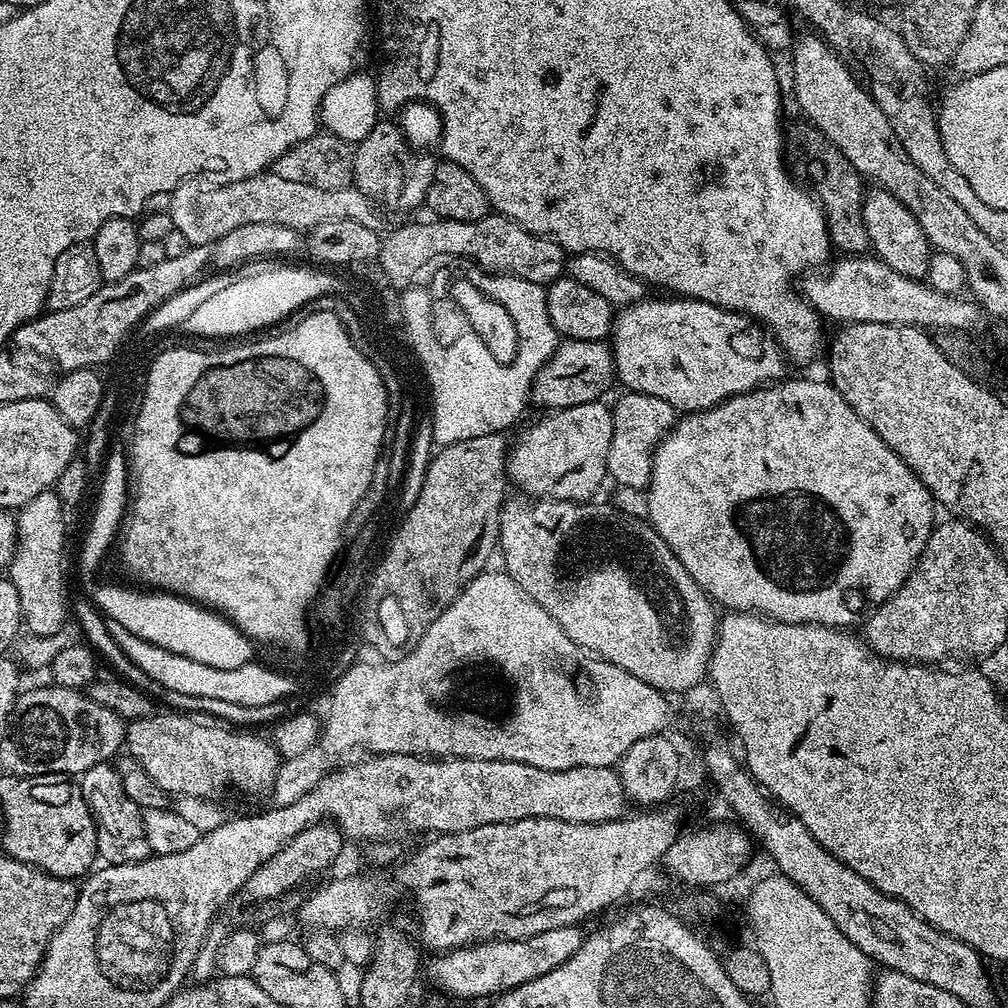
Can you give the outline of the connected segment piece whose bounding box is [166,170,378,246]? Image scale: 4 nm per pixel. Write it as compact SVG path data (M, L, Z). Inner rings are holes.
M273 170L259 172L238 182L220 182L217 188L203 188L195 184L195 179L189 178L177 188L171 189L167 197L166 210L172 219L172 227L180 231L188 242L195 246L197 244L215 245L217 240L222 239L230 230L238 230L238 226L250 226L250 222L274 222L278 226L290 226L297 230L311 230L320 223L330 222L336 219L356 219L363 225L376 228L377 205L368 197L362 195L355 186L340 189L320 189L316 185L308 185L306 182L290 182L289 179L280 178Z

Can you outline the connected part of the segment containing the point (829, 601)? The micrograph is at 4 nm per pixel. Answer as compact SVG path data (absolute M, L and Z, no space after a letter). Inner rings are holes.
M777 380L752 392L731 396L713 408L677 419L652 453L652 481L648 483L646 495L647 523L656 529L668 544L668 549L692 575L694 582L698 582L702 591L708 593L717 605L725 604L728 607L725 609L740 614L759 614L786 624L848 626L844 624L852 624L856 619L859 621L869 609L884 603L900 589L912 571L914 557L927 544L928 533L934 527L934 501L928 489L904 465L898 454L894 454L894 450L890 450L886 442L878 438L876 431L848 405L846 398L842 398L831 383L824 381L823 384L820 380Z

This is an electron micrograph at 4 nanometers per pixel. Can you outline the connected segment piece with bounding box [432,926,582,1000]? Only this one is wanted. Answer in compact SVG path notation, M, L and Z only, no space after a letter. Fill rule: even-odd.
M579 927L548 930L528 940L485 940L437 955L432 964L432 980L444 992L460 1000L480 1000L522 986L558 966L581 951Z

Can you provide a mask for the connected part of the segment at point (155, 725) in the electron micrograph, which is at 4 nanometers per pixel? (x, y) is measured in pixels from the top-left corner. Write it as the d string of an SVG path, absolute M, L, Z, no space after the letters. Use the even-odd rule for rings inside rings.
M168 710L165 711L165 716L153 714L148 717L142 717L131 721L126 728L126 752L127 755L132 756L138 763L145 768L146 772L150 774L150 778L154 780L162 788L162 790L169 794L175 794L177 797L181 796L197 796L203 800L215 800L217 802L225 802L224 800L232 800L235 796L260 796L265 795L266 789L275 781L276 775L280 773L280 765L282 757L275 743L271 739L268 740L264 736L259 736L256 730L241 730L239 727L233 726L225 720L209 713L204 712L184 712Z

